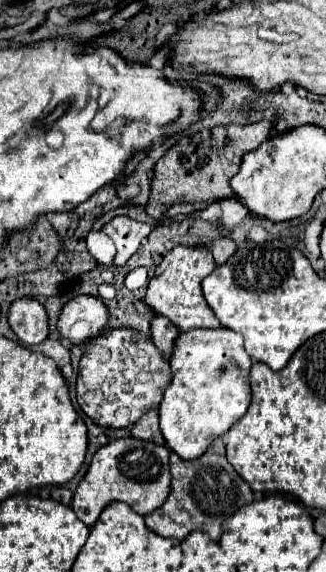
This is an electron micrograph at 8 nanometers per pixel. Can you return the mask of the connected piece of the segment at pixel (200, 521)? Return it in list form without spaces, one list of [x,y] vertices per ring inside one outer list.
[[[217,437],[209,449],[193,461],[185,461],[171,453],[171,493],[167,501],[153,513],[147,515],[147,527],[161,537],[173,537],[183,541],[191,531],[205,531],[213,541],[221,537],[221,523],[237,511],[241,505],[253,501],[251,487],[235,473],[225,459],[225,443]]]

